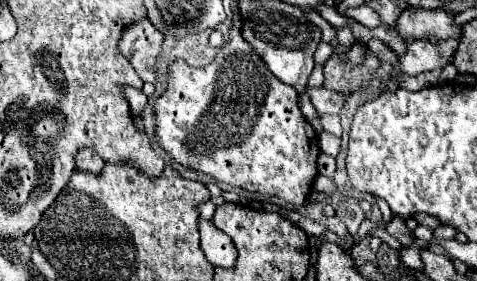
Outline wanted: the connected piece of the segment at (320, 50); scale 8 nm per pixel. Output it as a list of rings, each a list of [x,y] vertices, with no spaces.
[[[320,42],[320,46],[318,46],[314,54],[315,65],[320,66],[324,64],[332,54],[334,54],[334,46],[330,46],[326,42]]]

